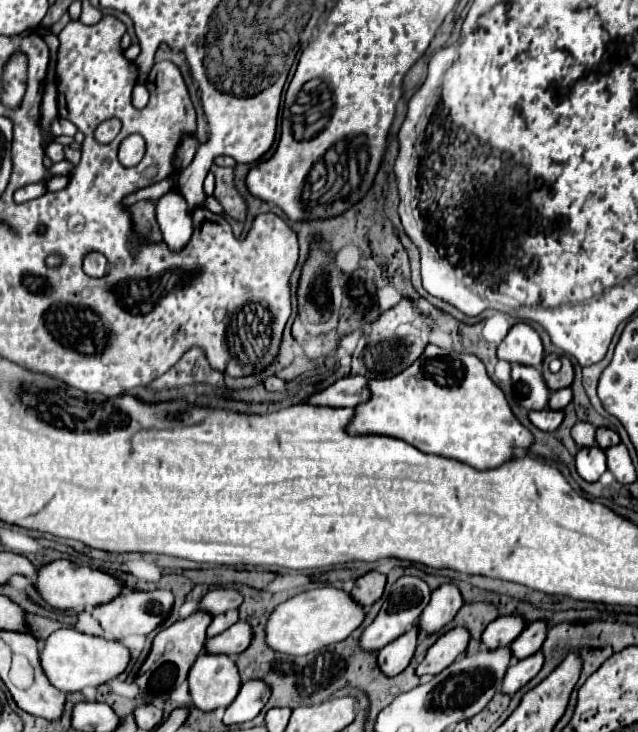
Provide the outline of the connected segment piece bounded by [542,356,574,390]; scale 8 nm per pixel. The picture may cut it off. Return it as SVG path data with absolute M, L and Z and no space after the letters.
M562 356L560 360L562 360L562 368L560 368L560 372L556 372L556 374L548 370L548 364L542 368L544 380L546 380L546 384L548 384L550 390L566 388L566 386L570 386L572 380L574 380L574 372L572 372L572 364L570 364L570 360L568 360L566 356Z

